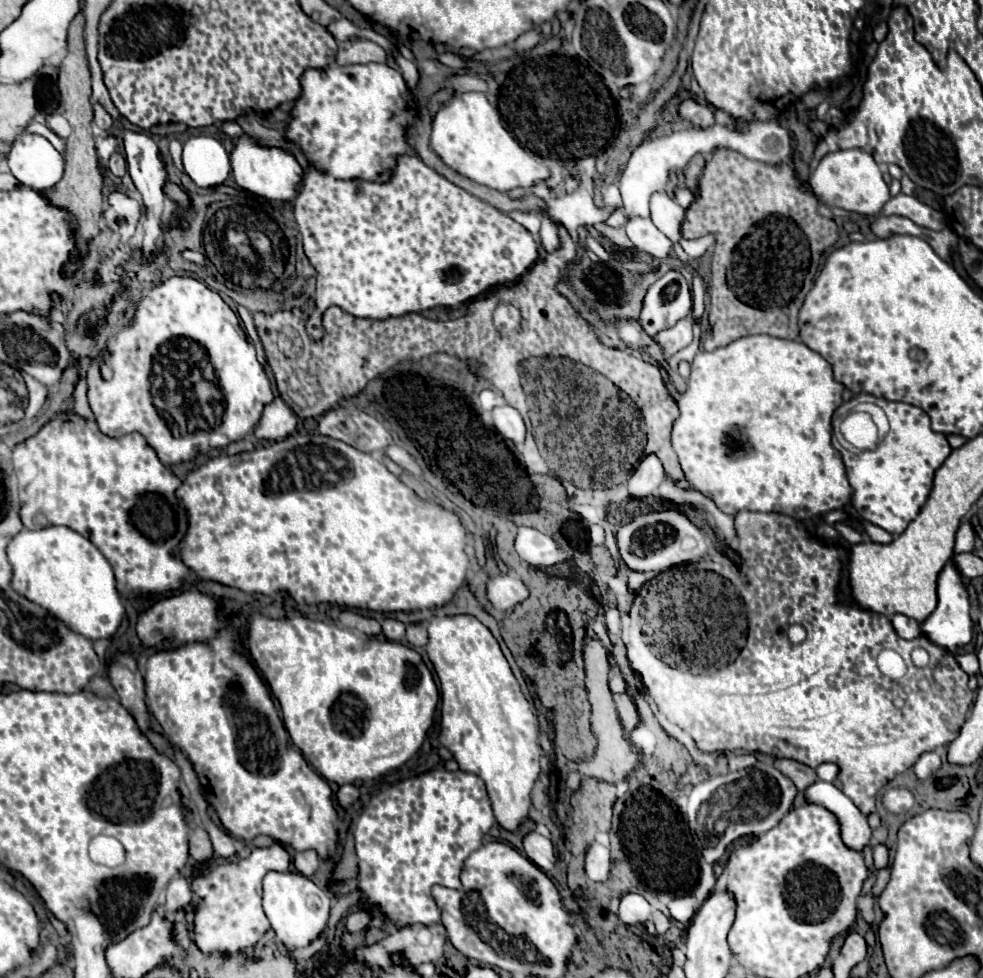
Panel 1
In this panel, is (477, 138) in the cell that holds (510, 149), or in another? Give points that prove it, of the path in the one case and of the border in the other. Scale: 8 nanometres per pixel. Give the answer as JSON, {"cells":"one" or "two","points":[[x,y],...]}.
{"cells":"one","points":[[493,155]]}

